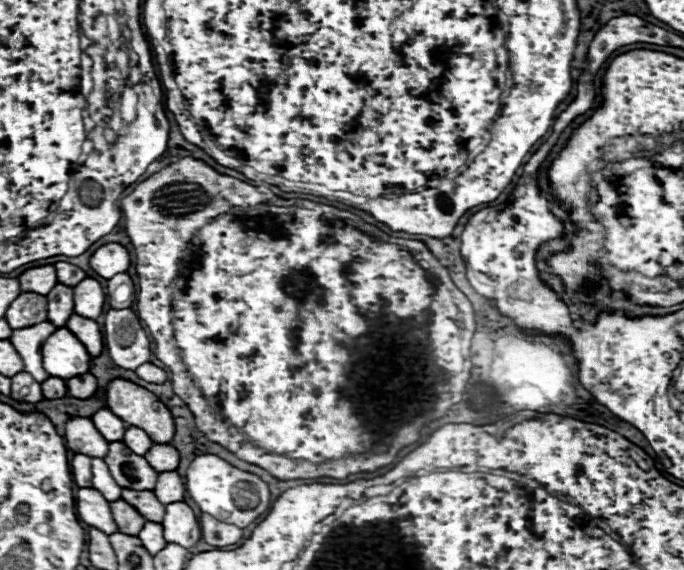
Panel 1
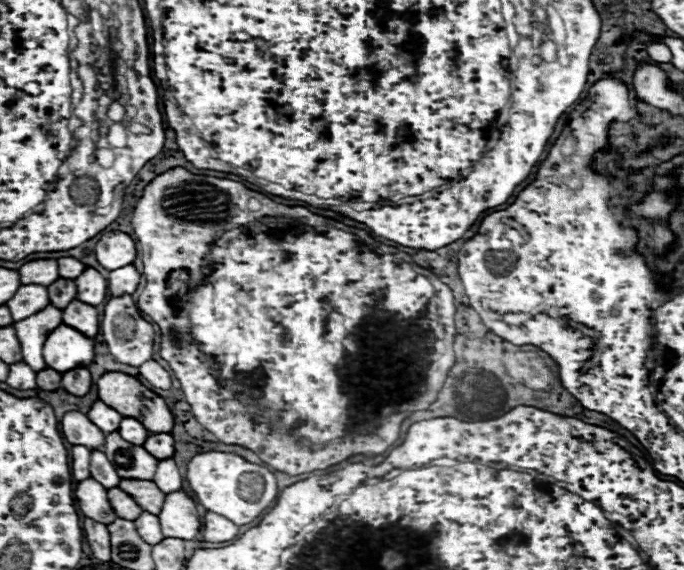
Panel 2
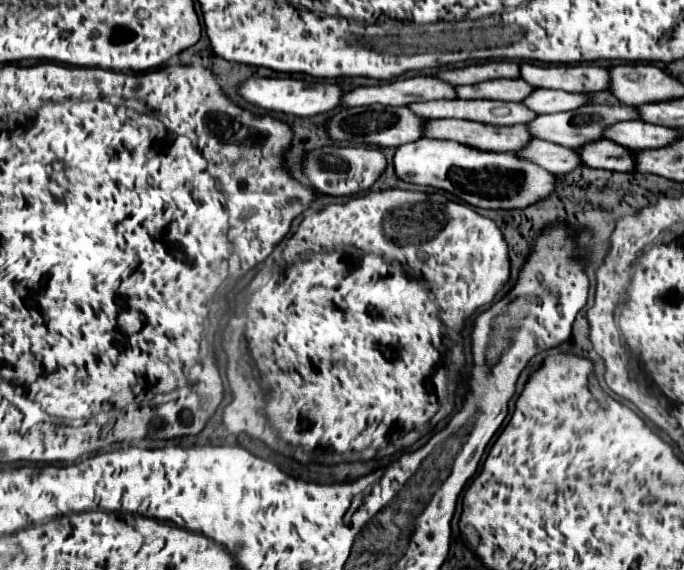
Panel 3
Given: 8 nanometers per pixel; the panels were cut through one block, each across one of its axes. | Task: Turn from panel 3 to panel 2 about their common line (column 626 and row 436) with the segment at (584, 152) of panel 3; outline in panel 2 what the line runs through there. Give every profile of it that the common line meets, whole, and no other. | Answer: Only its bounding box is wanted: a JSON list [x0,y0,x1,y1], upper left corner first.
[144,434,174,460]

